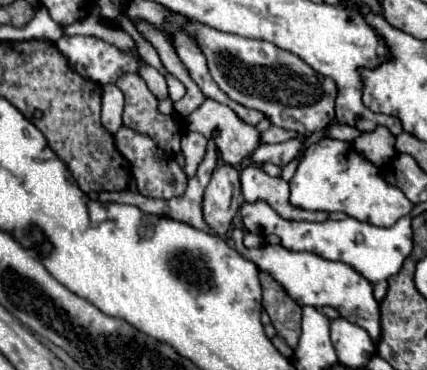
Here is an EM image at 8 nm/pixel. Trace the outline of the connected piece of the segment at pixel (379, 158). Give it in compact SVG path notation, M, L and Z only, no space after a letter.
M376 126L370 132L362 132L354 140L354 146L356 150L360 150L360 154L364 154L366 158L372 158L376 166L384 166L396 156L394 142L396 138L386 126Z

